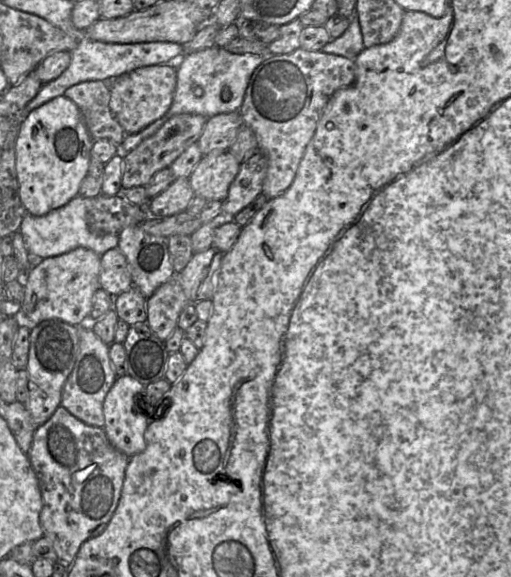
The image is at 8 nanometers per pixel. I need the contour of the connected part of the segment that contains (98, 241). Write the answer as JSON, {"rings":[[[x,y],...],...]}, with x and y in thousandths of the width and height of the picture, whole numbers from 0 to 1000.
{"rings":[[[147,340],[129,355],[98,366],[84,374],[65,374],[51,369],[39,390],[49,428],[63,444],[78,449],[115,444],[147,430],[172,430],[200,444],[213,432],[231,428],[233,406],[192,409],[182,406],[168,386],[170,366],[180,359],[180,343]]]}

